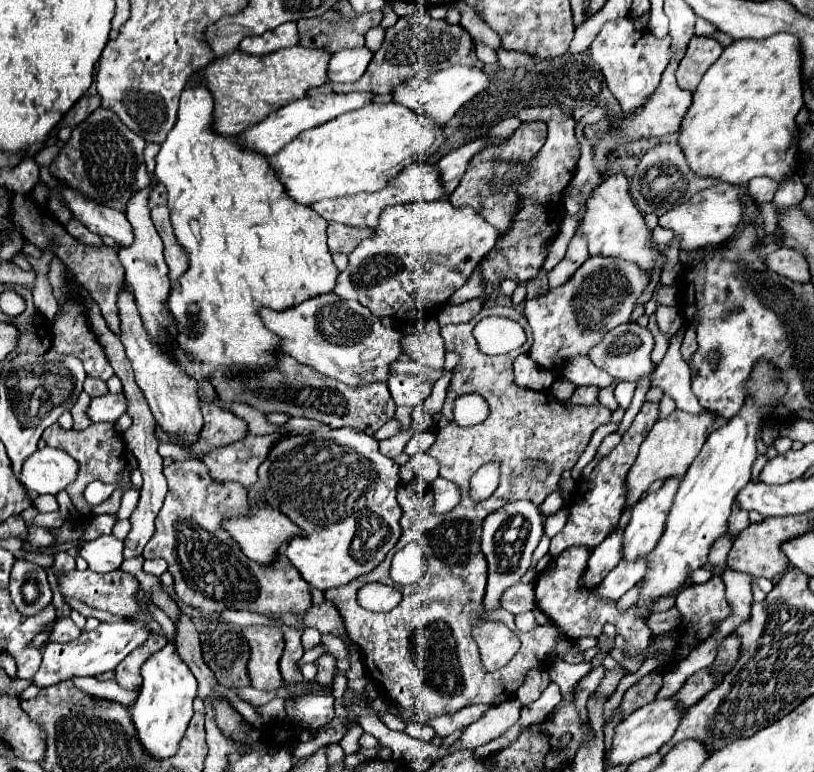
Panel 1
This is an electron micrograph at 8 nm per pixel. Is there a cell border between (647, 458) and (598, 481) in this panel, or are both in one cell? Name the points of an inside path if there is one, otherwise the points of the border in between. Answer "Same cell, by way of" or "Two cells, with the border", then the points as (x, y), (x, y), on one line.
Two cells, with the border (625, 508), (627, 499), (625, 490), (626, 475), (630, 467), (636, 462), (640, 445), (648, 436), (653, 424), (658, 420)

